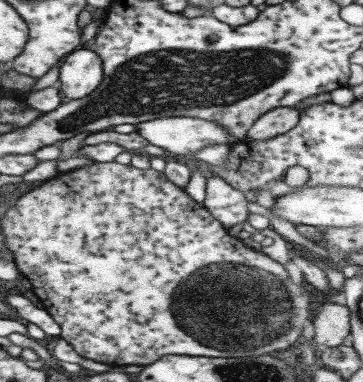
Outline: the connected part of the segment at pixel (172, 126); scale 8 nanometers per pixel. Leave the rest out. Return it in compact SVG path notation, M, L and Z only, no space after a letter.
M171 116L163 118L154 118L147 122L138 122L134 124L134 130L141 135L149 144L164 148L167 152L177 154L177 156L186 156L189 163L194 162L192 154L210 144L227 144L230 148L237 138L230 138L226 130L221 128L216 122L201 120L200 118L189 118L188 116Z

